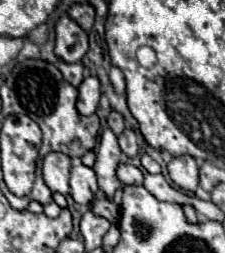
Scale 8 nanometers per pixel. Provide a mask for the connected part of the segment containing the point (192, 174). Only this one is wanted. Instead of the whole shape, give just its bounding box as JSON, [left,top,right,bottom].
[169,155,199,193]

